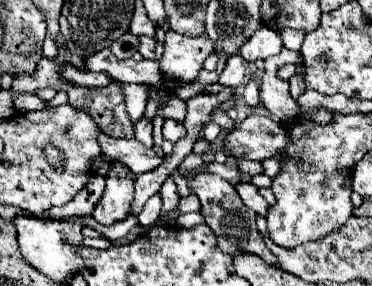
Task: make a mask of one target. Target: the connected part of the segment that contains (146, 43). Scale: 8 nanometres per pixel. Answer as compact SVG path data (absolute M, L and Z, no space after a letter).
M140 36L140 50L138 50L144 58L154 60L156 58L156 40L148 38L148 36Z

